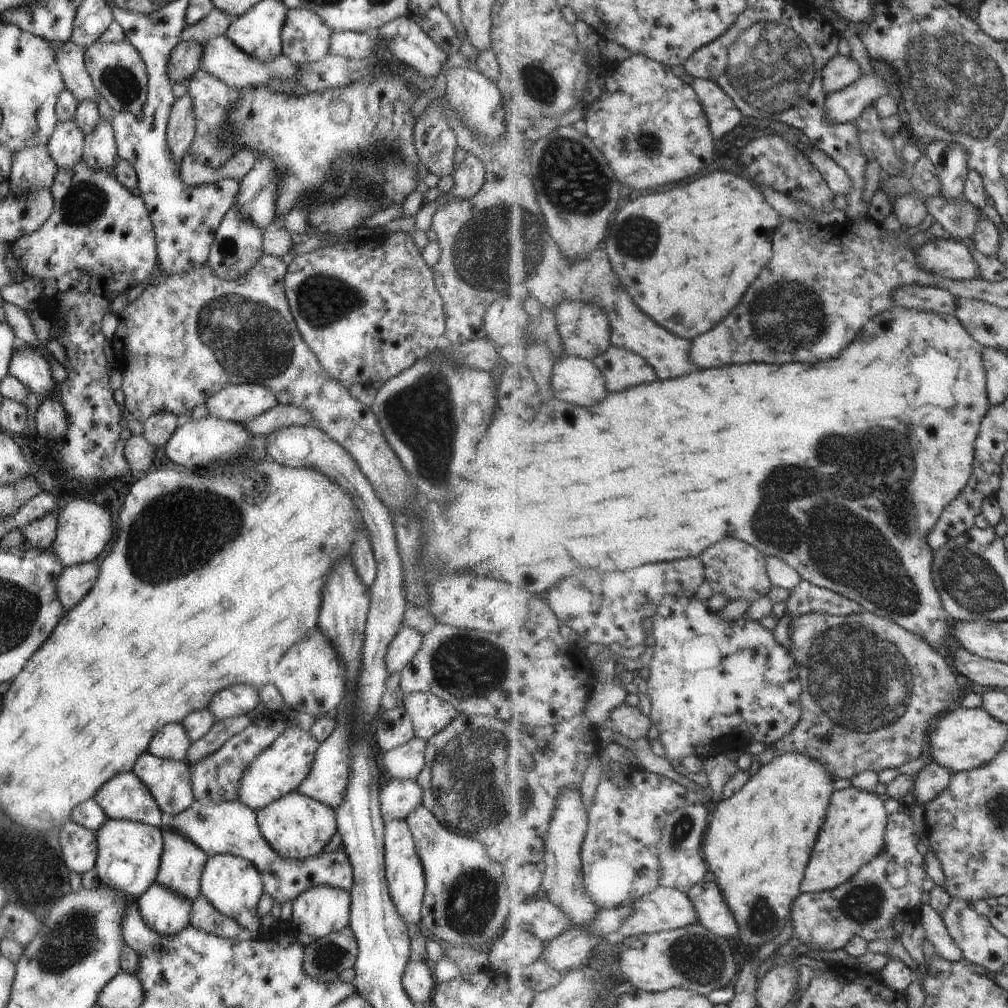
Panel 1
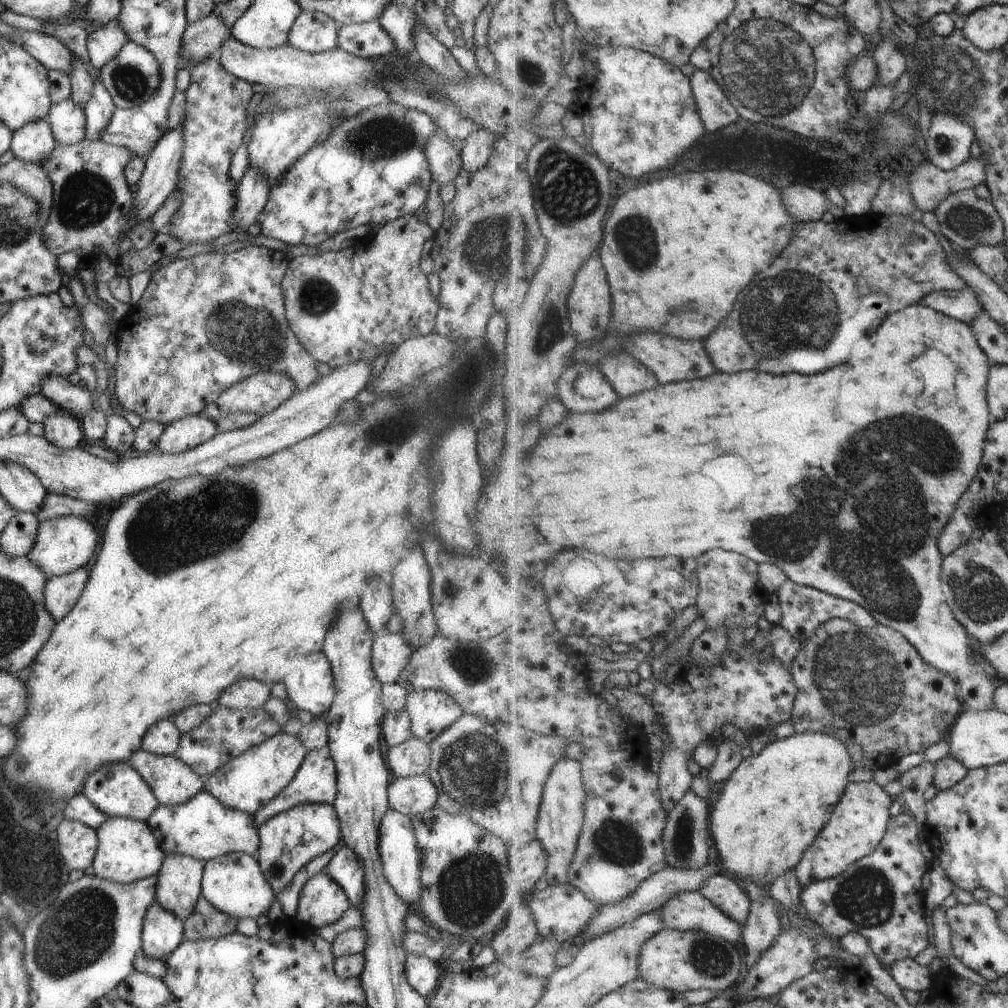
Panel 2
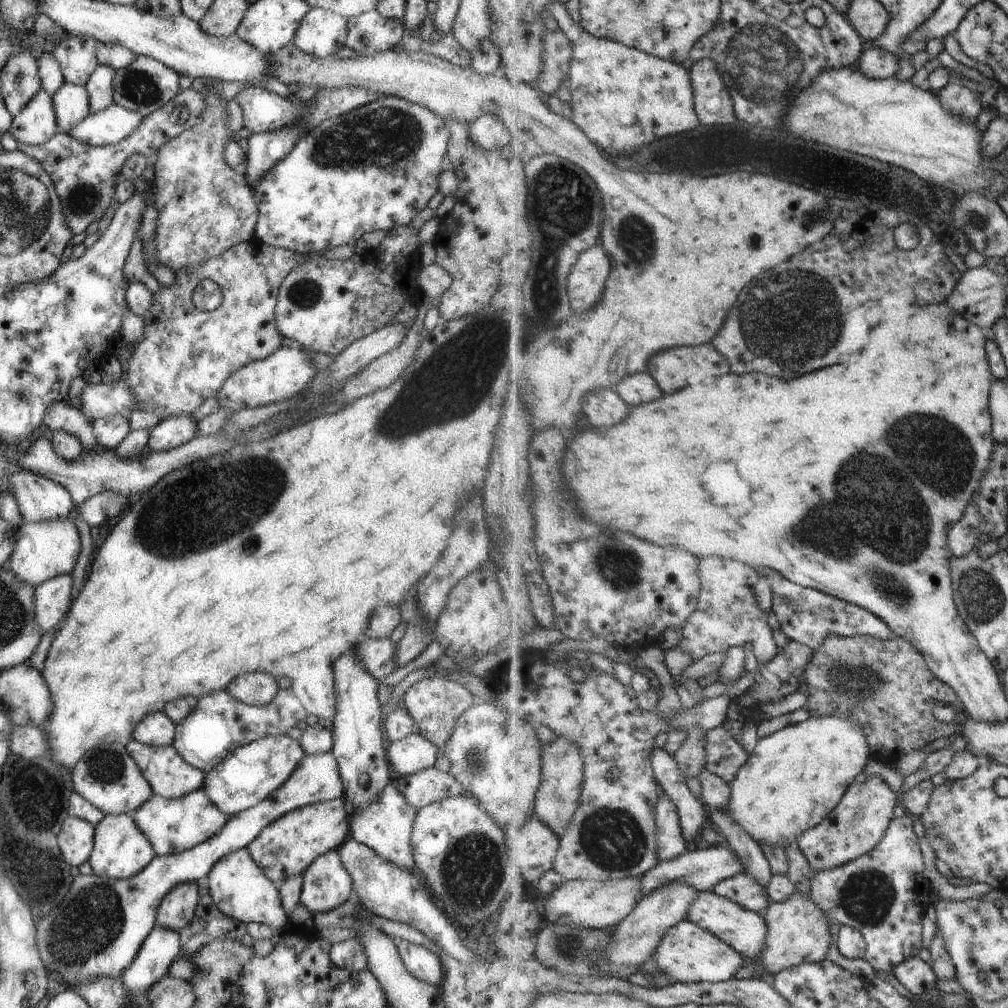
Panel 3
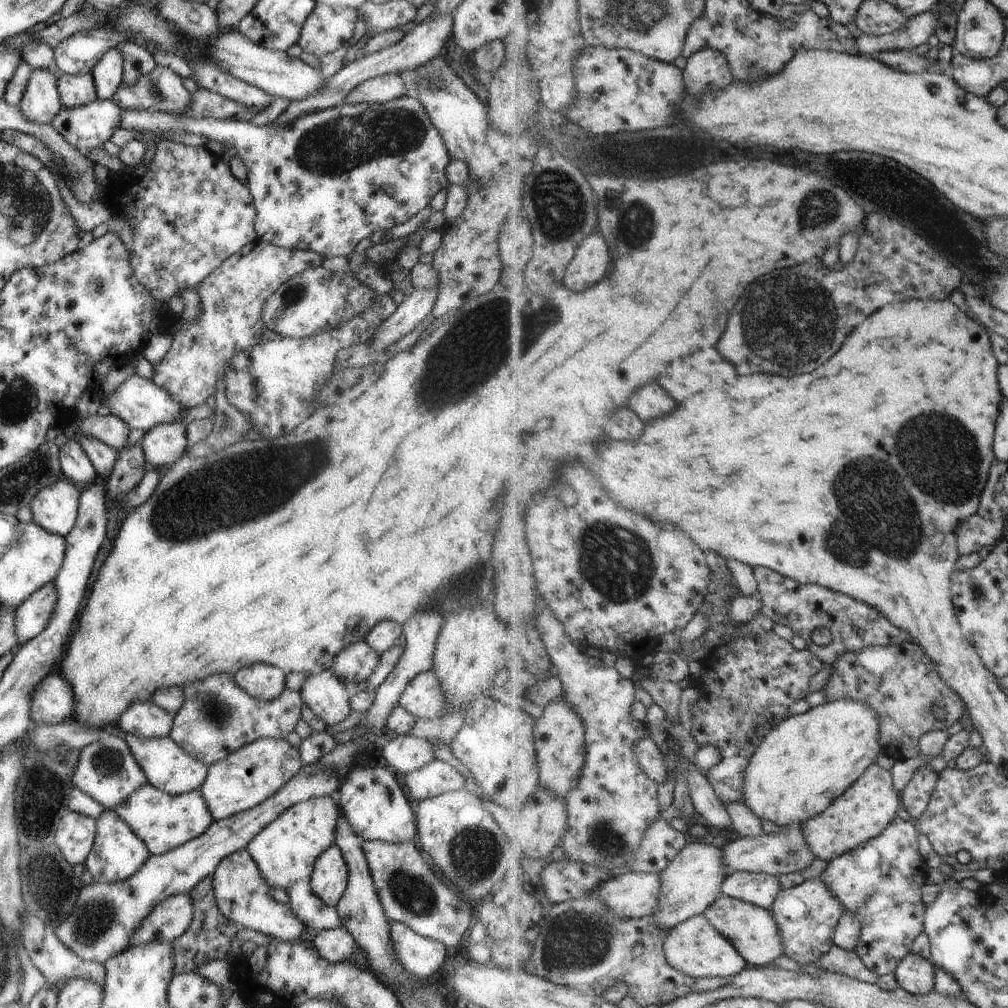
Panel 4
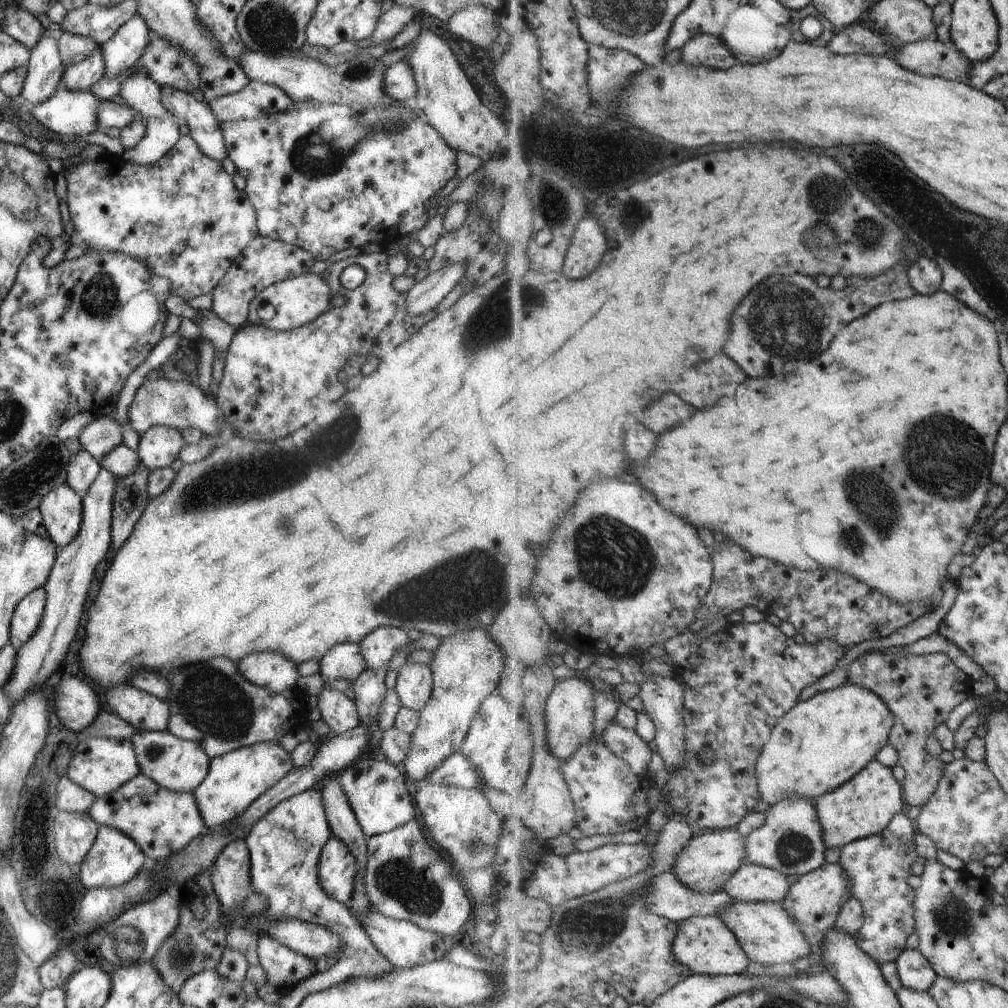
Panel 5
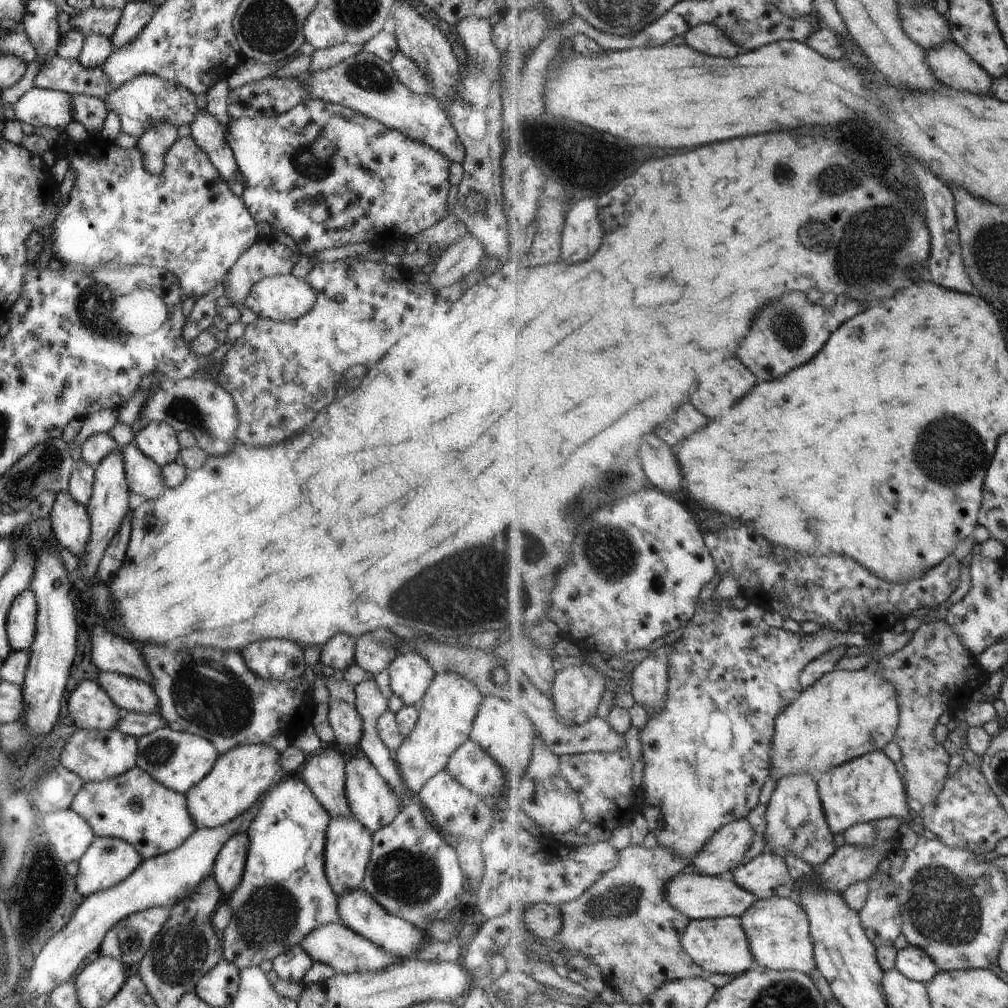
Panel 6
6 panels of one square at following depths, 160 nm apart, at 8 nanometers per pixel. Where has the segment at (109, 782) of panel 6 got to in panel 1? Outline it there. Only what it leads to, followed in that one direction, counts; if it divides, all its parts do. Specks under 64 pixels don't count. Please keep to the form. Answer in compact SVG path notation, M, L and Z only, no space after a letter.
M238 800L213 804L207 801L193 801L176 815L162 813L161 830L164 828L185 835L210 857L227 853L248 860L259 871L263 892L279 904L296 899L302 892L317 885L337 887L349 892L352 885L352 866L341 846L333 852L319 851L303 860L280 857L261 836L256 814Z

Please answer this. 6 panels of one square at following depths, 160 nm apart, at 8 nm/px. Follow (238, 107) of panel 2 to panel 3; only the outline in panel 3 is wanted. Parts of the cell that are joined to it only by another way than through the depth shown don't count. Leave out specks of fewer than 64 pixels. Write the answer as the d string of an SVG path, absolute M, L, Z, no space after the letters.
M201 77L190 79L190 88L203 97L204 107L194 125L179 132L158 148L157 158L153 161L154 175L149 182L149 188L154 192L153 206L158 214L155 252L158 261L170 268L173 274L177 269L207 260L233 245L249 240L257 220L257 207L246 177L237 170L234 171L223 158L224 146L230 142L234 132L229 131L225 125L226 102L210 89L211 83L210 79Z

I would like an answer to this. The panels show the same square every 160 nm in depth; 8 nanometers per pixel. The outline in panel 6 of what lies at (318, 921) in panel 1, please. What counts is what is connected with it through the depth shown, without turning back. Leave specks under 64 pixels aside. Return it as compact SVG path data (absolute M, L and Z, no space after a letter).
M352 816L331 817L325 829L324 873L331 890L336 896L346 895L360 887L370 855L372 832L359 824Z

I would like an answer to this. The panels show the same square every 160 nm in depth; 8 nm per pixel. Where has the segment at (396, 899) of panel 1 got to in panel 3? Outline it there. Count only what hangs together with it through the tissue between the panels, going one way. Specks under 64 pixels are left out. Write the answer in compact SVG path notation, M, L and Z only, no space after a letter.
M394 781L389 782L369 806L360 811L349 812L348 838L372 848L383 860L394 864L402 871L415 870L410 845L410 834L415 815L416 811L406 804L396 789Z

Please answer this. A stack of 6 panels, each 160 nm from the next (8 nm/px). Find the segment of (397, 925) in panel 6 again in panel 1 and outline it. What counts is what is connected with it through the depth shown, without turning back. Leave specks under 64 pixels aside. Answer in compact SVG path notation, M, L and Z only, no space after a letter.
M409 960L405 964L401 984L405 994L415 1004L419 1006L428 1004L436 985L430 963L426 960L417 962Z

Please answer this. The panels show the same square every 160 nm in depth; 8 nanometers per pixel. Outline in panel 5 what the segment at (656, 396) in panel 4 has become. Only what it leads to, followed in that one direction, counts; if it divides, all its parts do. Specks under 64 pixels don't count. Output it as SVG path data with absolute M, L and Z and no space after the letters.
M669 392L661 400L653 402L647 408L647 420L645 420L645 424L653 432L659 434L659 432L665 432L669 428L675 428L679 422L683 422L691 414L693 414L693 406L689 406L687 402L683 402L677 394Z

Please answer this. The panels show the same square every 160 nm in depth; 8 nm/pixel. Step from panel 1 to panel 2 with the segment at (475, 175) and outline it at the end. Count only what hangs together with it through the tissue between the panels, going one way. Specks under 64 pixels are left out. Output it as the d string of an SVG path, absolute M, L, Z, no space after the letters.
M483 128L466 136L460 150L460 168L470 173L479 170L487 162L497 137Z

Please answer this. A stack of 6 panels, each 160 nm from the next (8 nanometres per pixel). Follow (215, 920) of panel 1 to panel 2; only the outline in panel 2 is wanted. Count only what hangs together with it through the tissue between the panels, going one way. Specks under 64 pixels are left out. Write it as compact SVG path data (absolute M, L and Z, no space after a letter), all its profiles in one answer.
M199 897L193 910L184 918L183 941L216 939L235 931L237 919L217 910L208 900Z

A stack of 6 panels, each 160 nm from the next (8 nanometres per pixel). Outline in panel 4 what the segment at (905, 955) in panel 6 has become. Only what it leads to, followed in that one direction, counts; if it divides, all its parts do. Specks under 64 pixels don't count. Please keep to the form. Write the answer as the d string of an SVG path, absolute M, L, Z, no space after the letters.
M909 953L896 970L901 987L914 995L926 995L936 990L936 966L930 959Z

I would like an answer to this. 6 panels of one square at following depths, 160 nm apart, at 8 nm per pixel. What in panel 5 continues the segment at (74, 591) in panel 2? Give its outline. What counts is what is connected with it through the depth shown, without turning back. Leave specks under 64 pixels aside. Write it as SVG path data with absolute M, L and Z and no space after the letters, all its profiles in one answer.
M43 587L28 592L16 602L9 625L8 642L18 649L37 630L40 623L46 594Z

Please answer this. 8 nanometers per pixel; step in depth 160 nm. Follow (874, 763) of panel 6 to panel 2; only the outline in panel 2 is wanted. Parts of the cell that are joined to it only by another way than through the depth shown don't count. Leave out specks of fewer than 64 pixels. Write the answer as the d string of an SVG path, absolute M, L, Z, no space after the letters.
M873 780L848 784L832 819L820 832L816 842L805 851L804 859L795 870L801 888L843 874L852 864L869 856L880 846L888 831L893 804L893 798L881 787Z

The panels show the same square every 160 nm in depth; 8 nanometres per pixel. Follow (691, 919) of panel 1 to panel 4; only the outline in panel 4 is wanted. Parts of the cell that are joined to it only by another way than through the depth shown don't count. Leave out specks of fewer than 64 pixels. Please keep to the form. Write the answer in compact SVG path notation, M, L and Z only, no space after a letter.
M721 893L715 902L705 910L704 915L725 938L729 939L731 944L734 944L748 964L754 967L774 965L777 959L786 954L786 946L779 925L771 910Z

